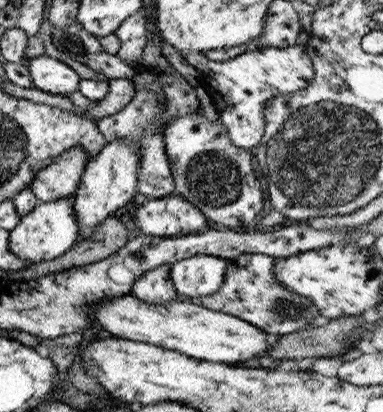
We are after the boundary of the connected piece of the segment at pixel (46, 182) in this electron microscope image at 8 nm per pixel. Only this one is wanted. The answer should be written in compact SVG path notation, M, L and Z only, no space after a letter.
M74 146L60 154L53 164L37 173L28 189L43 203L74 195L88 162L86 150Z

